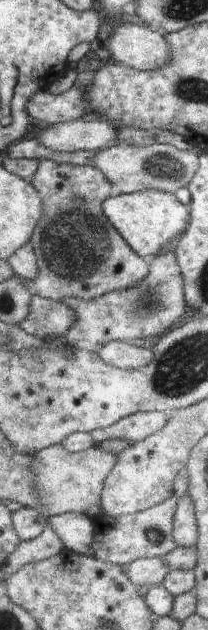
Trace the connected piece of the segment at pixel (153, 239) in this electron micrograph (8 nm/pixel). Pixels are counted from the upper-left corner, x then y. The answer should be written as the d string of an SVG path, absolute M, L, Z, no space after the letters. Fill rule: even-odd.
M139 191L136 193L120 193L106 199L102 204L111 224L122 234L126 243L139 256L154 258L171 239L183 234L190 222L190 207L183 206L174 193L163 191Z

